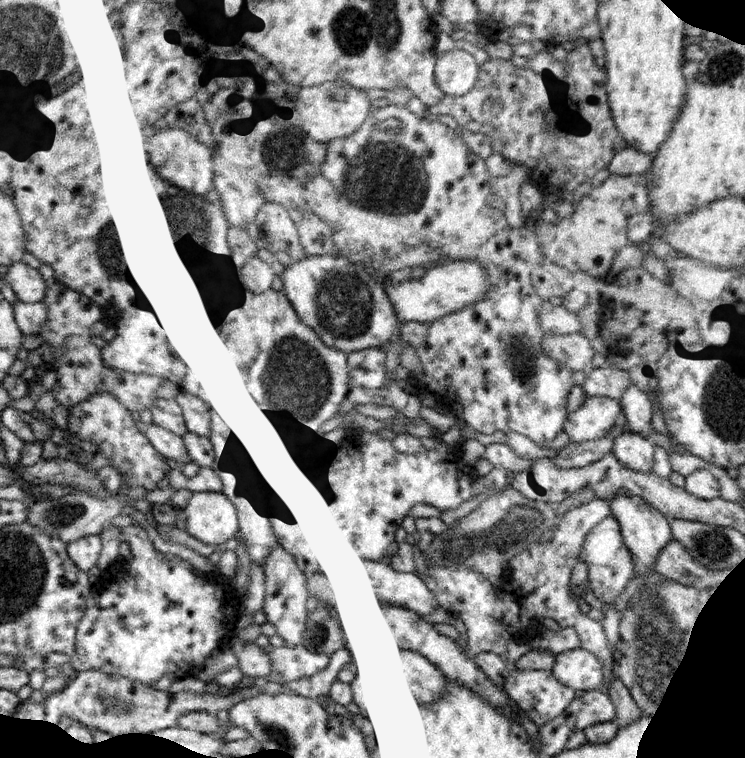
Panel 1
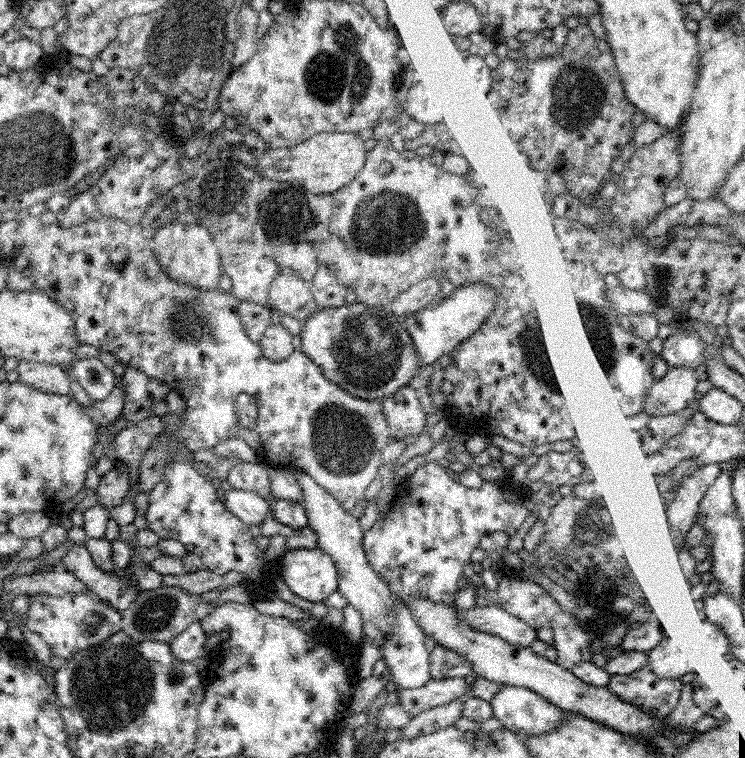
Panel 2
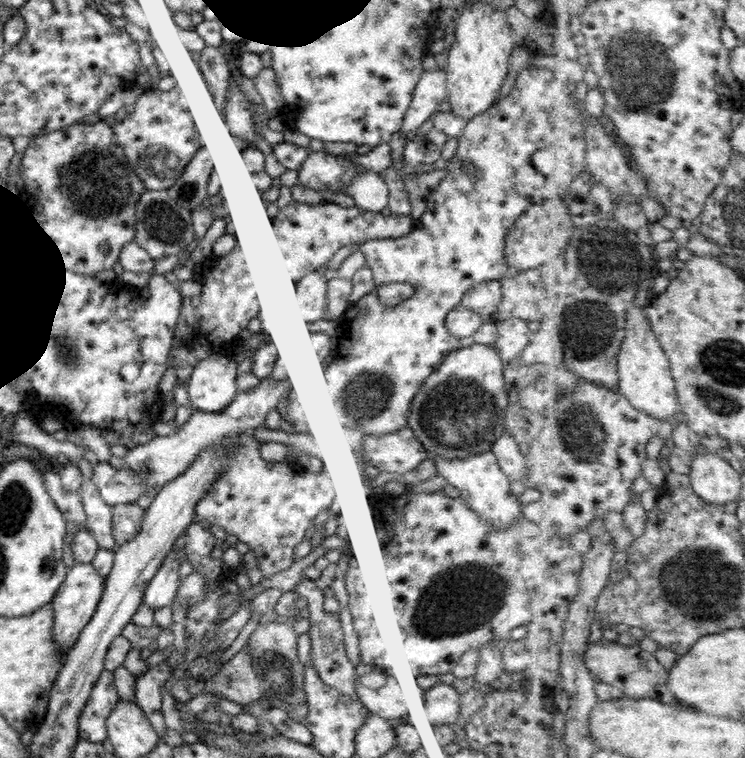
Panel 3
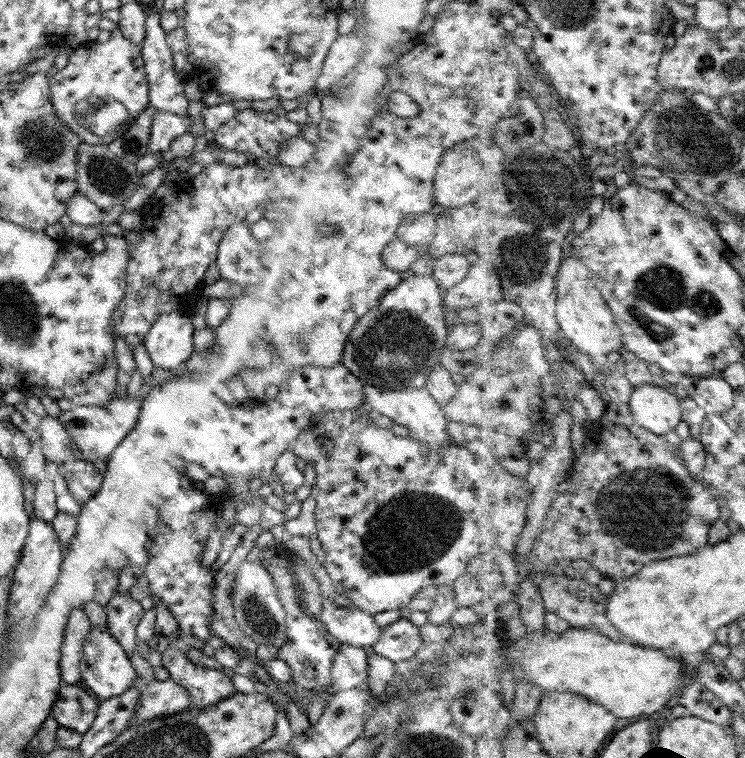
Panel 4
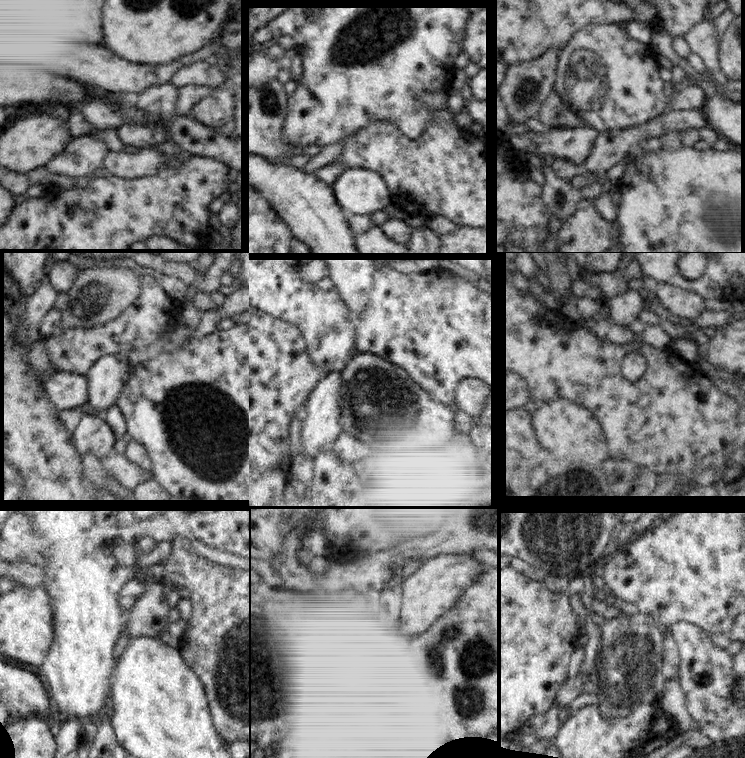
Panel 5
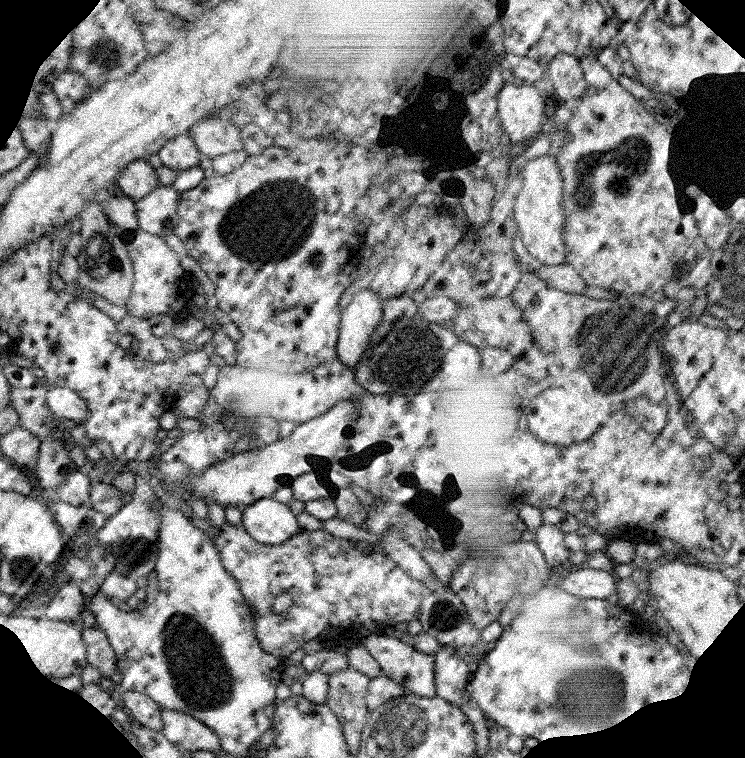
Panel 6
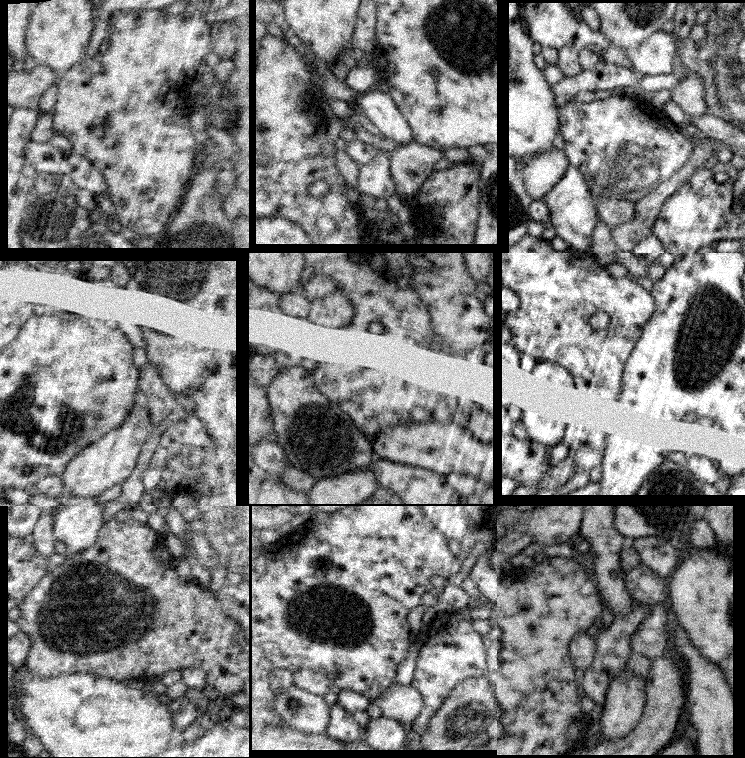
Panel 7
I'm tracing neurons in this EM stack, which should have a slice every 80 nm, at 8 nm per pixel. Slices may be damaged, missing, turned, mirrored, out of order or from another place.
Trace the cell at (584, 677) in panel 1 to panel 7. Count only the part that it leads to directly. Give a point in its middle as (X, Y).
(625, 703)

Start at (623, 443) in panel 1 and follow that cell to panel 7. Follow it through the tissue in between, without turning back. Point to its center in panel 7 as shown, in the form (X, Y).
(384, 735)

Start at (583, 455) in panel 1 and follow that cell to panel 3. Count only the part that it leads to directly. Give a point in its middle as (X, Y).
(327, 650)

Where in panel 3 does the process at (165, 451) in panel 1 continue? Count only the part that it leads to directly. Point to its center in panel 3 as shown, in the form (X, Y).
(308, 302)

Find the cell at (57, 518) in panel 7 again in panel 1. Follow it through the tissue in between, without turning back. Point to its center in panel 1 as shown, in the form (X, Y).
(456, 71)

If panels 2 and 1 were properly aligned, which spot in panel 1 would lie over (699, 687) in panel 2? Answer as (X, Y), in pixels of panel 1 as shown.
(583, 704)

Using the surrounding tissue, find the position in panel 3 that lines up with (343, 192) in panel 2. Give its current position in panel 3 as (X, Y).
(613, 386)

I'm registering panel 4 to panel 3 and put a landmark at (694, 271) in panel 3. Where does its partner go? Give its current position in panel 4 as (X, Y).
(626, 197)

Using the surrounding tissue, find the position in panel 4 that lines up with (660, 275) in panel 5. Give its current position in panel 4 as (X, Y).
(310, 79)

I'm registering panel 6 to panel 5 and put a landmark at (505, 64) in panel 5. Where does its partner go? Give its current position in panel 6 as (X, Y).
(319, 700)

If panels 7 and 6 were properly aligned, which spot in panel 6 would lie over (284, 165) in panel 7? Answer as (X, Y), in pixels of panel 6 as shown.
(618, 476)

